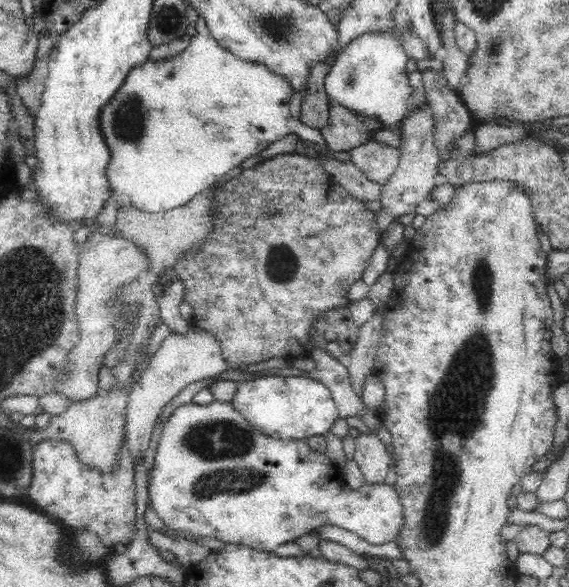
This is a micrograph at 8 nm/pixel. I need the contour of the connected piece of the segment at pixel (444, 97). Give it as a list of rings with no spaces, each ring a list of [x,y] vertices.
[[[432,69],[421,72],[427,105],[432,109],[435,120],[435,145],[442,161],[450,159],[452,142],[471,130],[471,116],[463,106],[459,95],[448,86],[442,86],[440,74]]]

